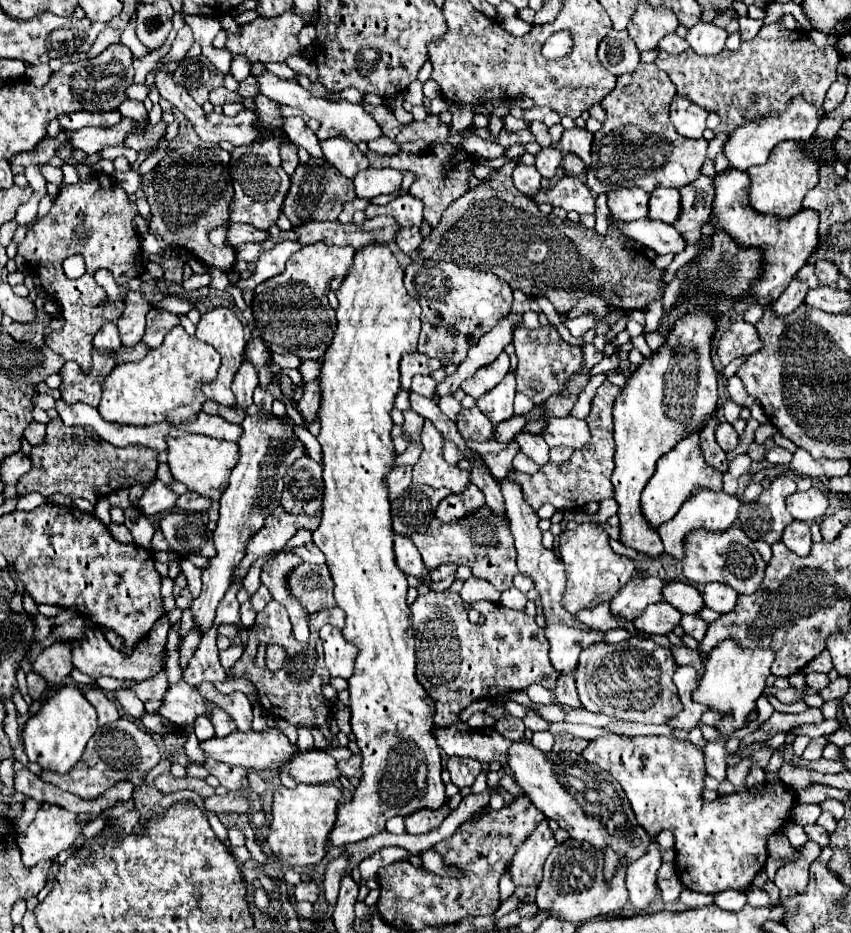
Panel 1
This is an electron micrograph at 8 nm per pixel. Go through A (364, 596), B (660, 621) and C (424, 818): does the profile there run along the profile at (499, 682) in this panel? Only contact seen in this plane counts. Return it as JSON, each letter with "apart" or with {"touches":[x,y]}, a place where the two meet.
{"A":{"touches":[415,667]},"B":"apart","C":"apart"}

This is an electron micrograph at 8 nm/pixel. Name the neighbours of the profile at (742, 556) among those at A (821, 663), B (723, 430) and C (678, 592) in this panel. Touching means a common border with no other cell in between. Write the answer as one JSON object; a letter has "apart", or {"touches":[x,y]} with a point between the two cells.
{"A":"apart","B":"apart","C":{"touches":[693,584]}}

